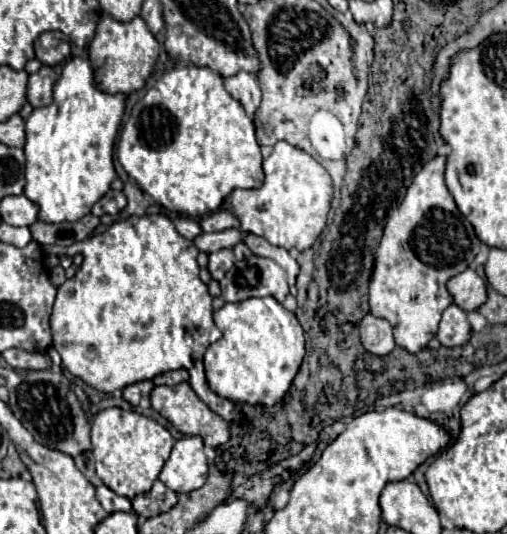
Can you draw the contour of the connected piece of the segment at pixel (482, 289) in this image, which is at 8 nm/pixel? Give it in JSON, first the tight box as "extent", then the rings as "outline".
{"extent":[447,269,487,313],"outline":[[[465,269],[463,273],[449,279],[447,289],[453,295],[455,305],[459,305],[467,313],[477,311],[487,301],[485,281],[473,269]]]}

